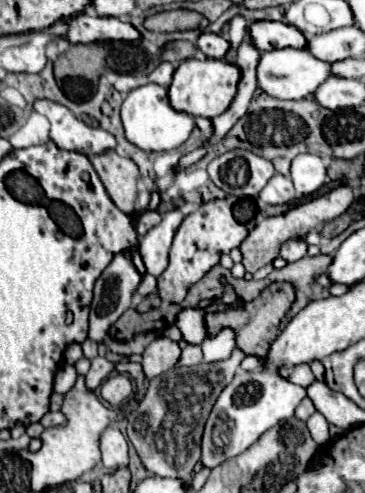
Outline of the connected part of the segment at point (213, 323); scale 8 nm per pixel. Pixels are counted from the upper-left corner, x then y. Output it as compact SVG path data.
M286 281L272 283L254 301L246 303L242 309L230 309L230 311L210 309L210 311L206 311L204 321L206 321L208 335L216 335L216 331L220 331L220 327L232 327L232 329L236 329L236 341L238 341L240 349L244 349L248 355L266 355L270 351L270 343L280 333L278 323L288 313L294 299L296 299L296 287L292 283L286 283Z

